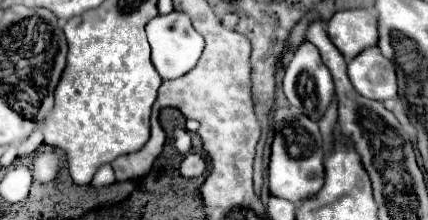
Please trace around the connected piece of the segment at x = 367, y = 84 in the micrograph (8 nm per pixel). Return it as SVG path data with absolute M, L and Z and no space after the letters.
M375 46L363 50L349 62L349 78L355 90L365 98L385 102L397 96L395 64L387 60Z

